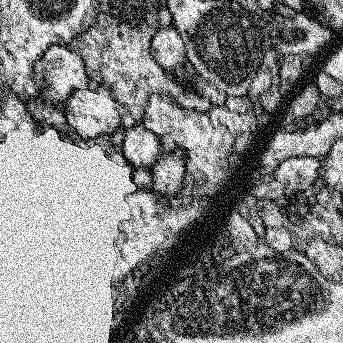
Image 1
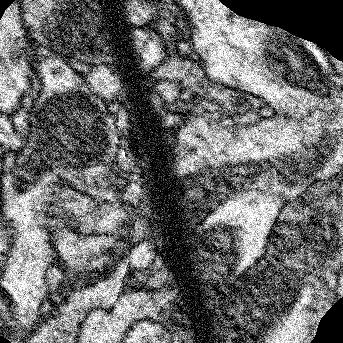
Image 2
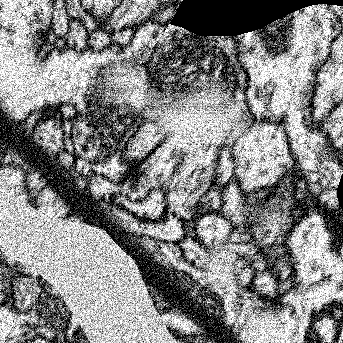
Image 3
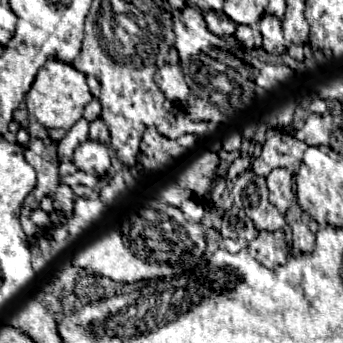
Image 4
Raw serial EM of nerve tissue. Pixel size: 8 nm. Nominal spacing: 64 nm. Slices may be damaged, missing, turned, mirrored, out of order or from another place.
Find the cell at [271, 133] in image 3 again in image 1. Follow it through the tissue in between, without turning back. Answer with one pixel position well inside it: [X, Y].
[95, 110]

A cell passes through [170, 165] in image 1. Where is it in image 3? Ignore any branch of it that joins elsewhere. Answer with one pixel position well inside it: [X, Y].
[195, 254]

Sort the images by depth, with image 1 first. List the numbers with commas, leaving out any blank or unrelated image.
1, 2, 4, 3

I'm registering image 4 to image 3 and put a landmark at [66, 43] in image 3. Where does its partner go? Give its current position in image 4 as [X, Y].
[286, 51]

